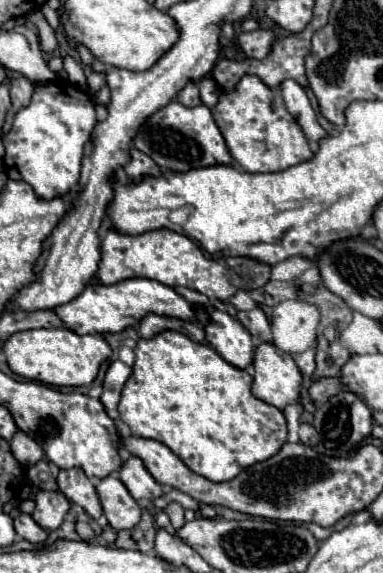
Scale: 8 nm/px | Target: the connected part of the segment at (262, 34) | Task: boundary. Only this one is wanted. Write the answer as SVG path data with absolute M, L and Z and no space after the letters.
M258 29L258 31L250 31L250 33L240 33L236 41L246 57L264 59L276 41L276 33L266 31L266 29Z

